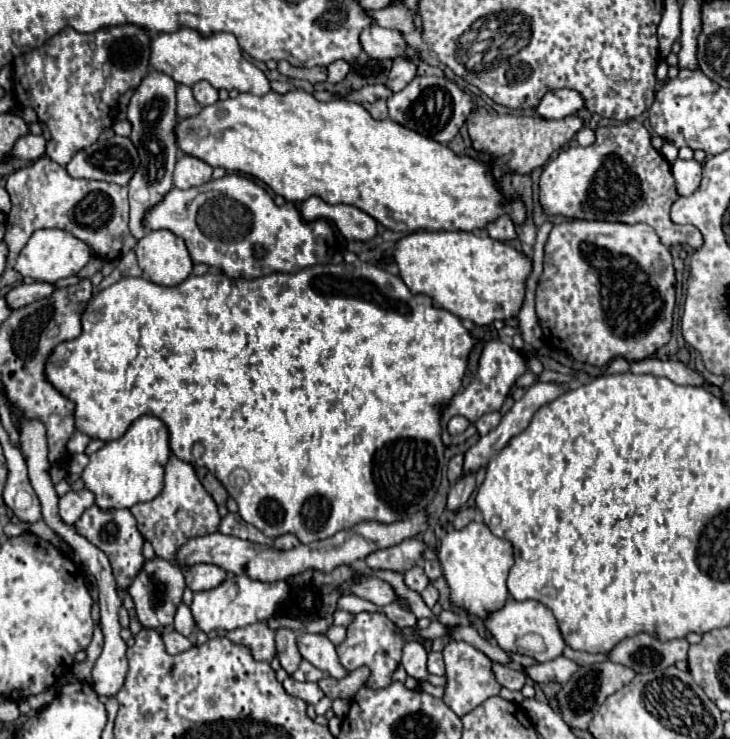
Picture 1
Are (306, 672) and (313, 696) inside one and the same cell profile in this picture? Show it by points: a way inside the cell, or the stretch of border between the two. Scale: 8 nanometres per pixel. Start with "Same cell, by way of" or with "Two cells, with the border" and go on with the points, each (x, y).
Two cells, with the border (291, 676), (293, 679), (295, 679), (295, 681), (318, 682)

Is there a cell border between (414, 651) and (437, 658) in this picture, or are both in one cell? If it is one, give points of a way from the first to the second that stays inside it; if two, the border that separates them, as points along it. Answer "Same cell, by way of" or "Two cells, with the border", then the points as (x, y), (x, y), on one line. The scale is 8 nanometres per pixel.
Two cells, with the border (428, 654), (427, 669), (429, 670), (429, 673), (431, 673), (431, 675), (436, 676), (445, 676)

